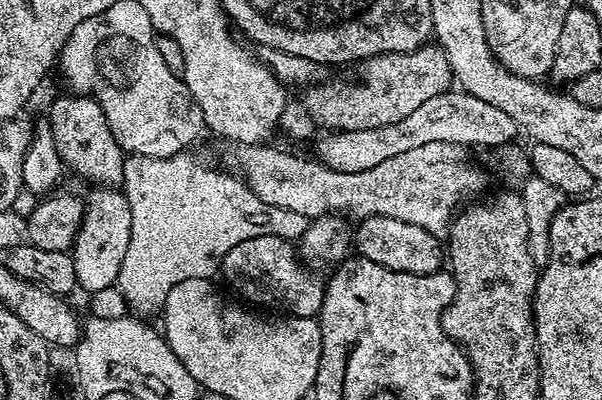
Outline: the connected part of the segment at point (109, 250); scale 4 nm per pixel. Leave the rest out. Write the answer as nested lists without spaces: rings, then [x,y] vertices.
[[[94,187],[89,190],[90,194],[85,194],[84,204],[86,206],[86,213],[82,216],[82,227],[78,230],[78,237],[74,240],[72,246],[72,256],[75,265],[75,279],[77,281],[77,288],[83,289],[86,295],[93,295],[100,291],[102,288],[108,288],[113,286],[117,282],[118,276],[120,275],[120,263],[124,263],[124,251],[128,251],[128,239],[130,238],[130,232],[132,231],[132,211],[130,210],[130,204],[126,198],[125,192],[119,191],[114,187]]]

